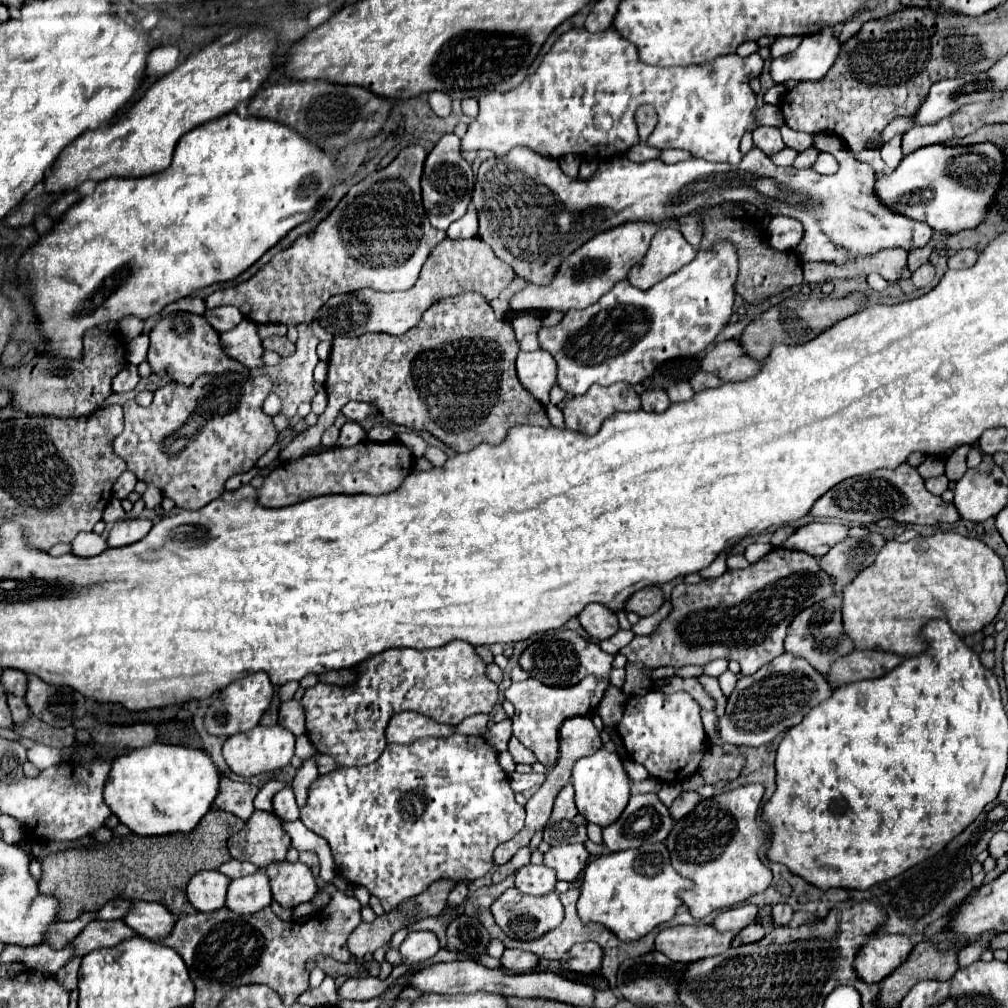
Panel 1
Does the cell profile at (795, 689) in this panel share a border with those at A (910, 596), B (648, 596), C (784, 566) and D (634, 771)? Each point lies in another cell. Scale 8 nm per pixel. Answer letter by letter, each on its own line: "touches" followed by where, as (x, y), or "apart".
A: touches (828, 682)
B: apart
C: touches (762, 666)
D: apart

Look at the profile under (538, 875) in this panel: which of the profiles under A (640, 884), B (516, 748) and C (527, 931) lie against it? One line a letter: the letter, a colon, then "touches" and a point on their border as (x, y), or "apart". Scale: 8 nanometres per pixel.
A: apart
B: apart
C: touches (532, 894)

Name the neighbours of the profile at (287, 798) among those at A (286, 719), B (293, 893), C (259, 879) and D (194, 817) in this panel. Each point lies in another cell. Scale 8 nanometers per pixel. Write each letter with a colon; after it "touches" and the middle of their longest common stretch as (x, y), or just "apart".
A: apart
B: apart
C: apart
D: apart

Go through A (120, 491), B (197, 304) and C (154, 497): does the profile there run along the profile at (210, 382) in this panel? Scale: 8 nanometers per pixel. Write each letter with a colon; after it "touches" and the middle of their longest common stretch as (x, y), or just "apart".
A: touches (133, 473)
B: apart
C: touches (157, 487)

